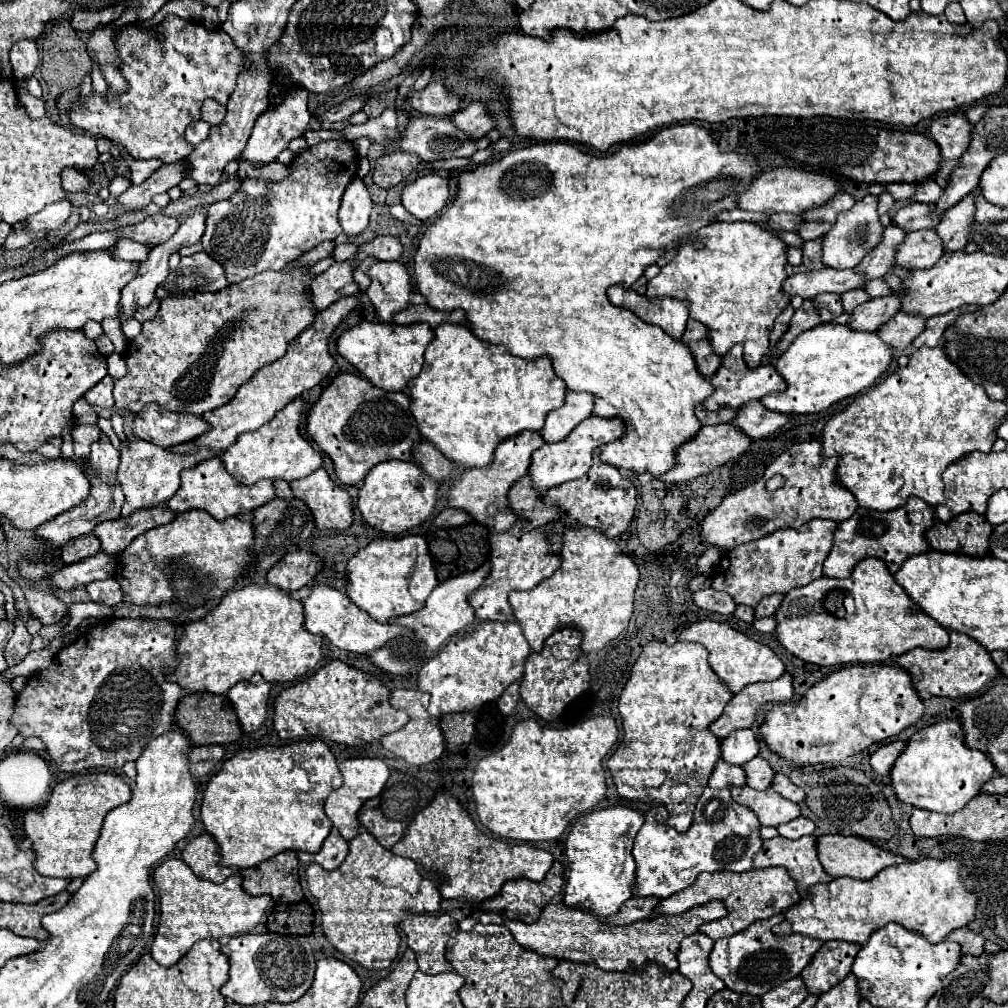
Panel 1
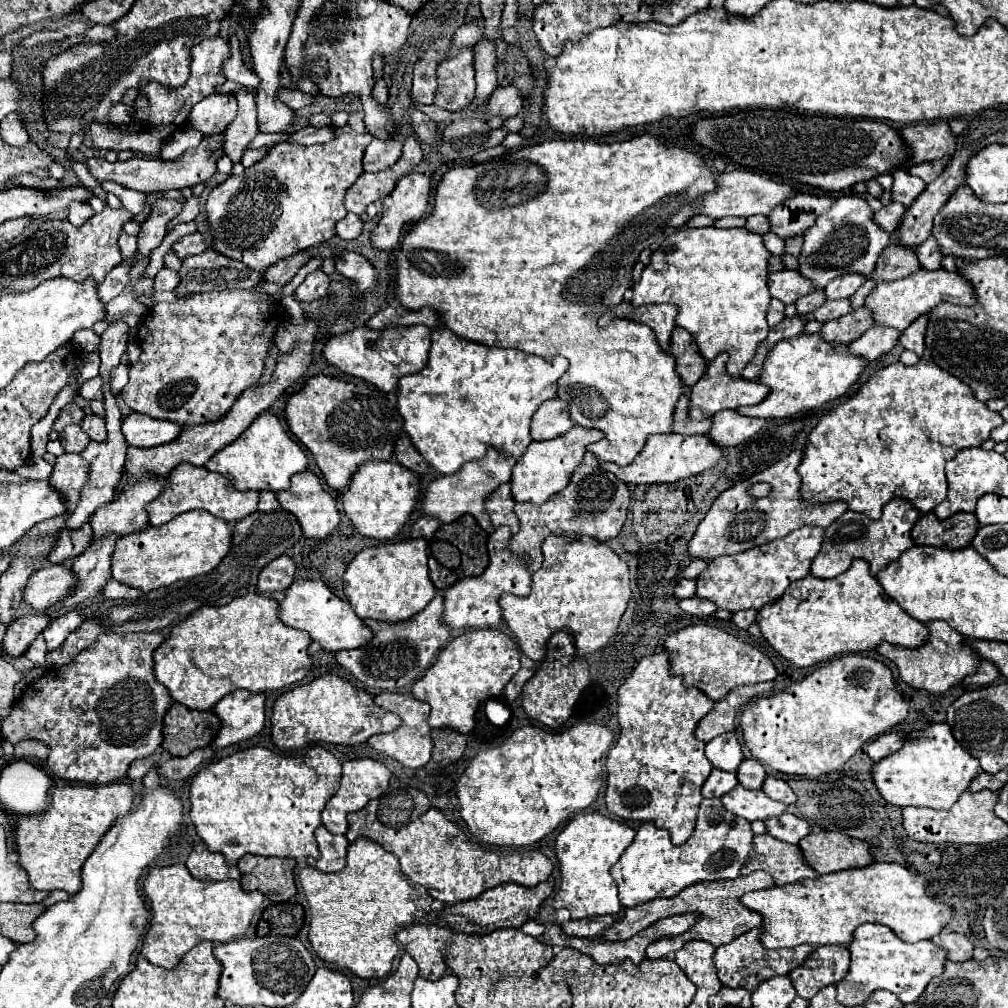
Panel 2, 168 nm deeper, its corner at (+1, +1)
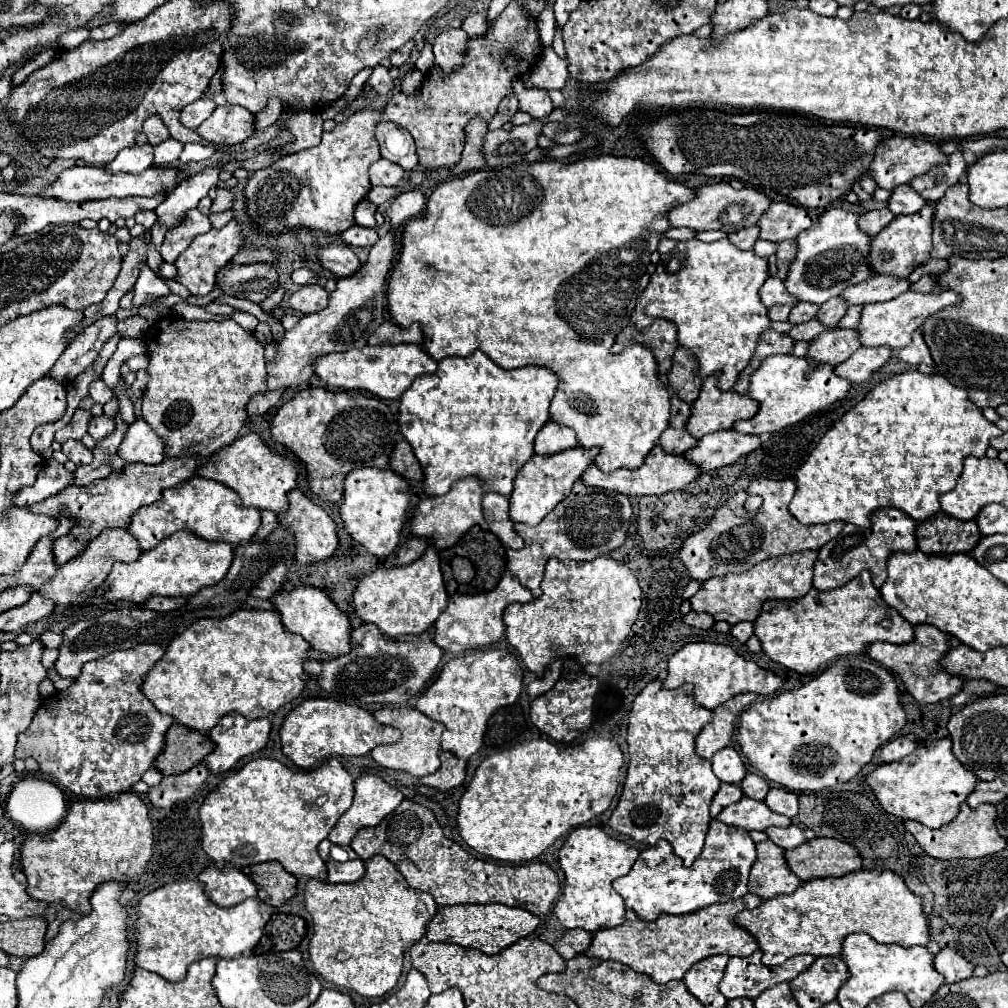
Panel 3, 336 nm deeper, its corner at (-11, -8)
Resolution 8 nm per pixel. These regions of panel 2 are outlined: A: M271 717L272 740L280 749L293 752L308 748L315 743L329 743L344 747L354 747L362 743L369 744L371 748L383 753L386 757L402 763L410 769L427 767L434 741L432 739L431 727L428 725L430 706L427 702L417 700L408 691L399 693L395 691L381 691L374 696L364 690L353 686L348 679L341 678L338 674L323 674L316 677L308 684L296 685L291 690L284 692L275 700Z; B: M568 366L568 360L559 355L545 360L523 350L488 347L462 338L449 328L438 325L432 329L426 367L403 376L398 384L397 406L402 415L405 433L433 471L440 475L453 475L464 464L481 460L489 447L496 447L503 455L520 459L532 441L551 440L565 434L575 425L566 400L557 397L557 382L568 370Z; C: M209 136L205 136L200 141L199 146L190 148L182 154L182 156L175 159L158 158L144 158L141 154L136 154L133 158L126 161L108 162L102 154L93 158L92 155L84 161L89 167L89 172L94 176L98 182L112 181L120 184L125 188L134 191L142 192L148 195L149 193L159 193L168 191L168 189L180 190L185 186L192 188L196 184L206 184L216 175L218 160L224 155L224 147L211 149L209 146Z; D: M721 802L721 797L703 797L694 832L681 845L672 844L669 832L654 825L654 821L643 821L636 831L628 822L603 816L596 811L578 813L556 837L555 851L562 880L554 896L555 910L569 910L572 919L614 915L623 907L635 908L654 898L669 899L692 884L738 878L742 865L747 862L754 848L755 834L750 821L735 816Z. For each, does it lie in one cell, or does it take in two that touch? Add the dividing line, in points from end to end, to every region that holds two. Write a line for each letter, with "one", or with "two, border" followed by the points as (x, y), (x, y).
A: two, border (375, 696), (373, 700), (393, 711), (401, 724), (389, 732), (375, 733), (367, 741)
B: two, border (556, 397), (544, 401), (534, 412), (529, 428), (529, 433), (533, 440)
C: one
D: two, border (637, 831), (610, 868), (610, 874), (617, 886), (618, 899), (623, 906)

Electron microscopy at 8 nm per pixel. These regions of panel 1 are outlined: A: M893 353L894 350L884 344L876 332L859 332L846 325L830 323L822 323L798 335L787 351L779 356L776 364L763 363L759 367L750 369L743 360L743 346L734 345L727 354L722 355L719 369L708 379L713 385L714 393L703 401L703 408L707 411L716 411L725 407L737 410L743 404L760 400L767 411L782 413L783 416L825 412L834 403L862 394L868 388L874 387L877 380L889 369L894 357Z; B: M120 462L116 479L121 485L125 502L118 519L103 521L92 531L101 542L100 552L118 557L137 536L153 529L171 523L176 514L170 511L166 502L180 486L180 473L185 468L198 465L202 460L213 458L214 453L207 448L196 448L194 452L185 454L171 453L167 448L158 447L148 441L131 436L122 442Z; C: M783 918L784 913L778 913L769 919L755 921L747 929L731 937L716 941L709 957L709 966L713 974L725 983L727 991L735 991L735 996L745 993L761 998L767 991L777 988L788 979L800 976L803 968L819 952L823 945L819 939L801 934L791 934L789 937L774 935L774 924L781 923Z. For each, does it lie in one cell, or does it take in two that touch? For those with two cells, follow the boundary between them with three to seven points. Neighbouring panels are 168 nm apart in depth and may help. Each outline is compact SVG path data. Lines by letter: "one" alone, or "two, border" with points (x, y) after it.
A: two, border (774, 364), (774, 369), (784, 380), (785, 388), (766, 394), (760, 400)
B: two, border (165, 504), (157, 507), (143, 508), (125, 517), (120, 516)
C: one

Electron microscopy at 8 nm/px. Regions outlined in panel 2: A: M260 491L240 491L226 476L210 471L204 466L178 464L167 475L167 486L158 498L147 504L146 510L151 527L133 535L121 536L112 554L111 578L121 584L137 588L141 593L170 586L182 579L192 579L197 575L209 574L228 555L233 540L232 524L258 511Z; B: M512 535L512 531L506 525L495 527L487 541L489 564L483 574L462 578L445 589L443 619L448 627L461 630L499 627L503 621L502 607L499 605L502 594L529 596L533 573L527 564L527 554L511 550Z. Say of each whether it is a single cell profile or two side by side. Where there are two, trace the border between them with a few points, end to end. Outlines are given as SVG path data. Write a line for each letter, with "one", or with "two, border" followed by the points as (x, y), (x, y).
A: two, border (231, 524), (205, 509), (197, 508), (178, 513), (159, 526), (151, 526)
B: one

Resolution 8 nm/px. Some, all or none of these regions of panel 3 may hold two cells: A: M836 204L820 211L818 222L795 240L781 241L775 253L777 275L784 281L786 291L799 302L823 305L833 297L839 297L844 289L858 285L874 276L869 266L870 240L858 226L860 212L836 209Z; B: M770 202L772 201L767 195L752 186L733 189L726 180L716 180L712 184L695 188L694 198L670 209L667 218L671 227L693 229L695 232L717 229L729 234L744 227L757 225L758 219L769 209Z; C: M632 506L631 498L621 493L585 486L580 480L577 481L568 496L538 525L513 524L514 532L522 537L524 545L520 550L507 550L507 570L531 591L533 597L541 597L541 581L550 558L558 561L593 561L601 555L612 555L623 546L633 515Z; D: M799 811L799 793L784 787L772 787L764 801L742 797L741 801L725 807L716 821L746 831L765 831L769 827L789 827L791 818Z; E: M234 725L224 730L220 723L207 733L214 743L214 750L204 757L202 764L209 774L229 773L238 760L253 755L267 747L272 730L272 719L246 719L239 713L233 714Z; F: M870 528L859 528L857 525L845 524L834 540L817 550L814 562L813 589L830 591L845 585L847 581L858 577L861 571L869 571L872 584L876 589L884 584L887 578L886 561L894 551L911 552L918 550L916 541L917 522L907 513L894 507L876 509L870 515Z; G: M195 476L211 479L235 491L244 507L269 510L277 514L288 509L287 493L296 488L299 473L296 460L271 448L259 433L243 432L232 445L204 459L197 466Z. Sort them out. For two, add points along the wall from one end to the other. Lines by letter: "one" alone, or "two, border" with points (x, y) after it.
A: two, border (795, 239), (796, 252), (783, 280)
B: one
C: one
D: two, border (764, 801), (773, 812), (784, 814), (790, 818)
E: one
F: one
G: one

